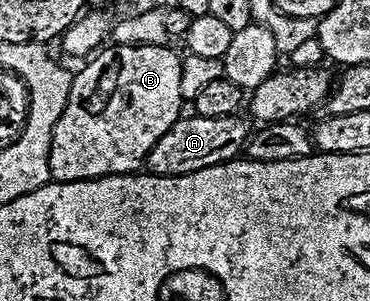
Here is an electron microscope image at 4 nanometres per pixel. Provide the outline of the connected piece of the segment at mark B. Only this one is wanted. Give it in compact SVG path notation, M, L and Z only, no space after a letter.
M115 43L86 60L83 71L75 71L67 104L57 117L51 134L49 169L56 183L99 179L102 175L130 175L146 164L149 149L161 141L161 133L181 117L183 107L183 63L173 48L163 43Z

